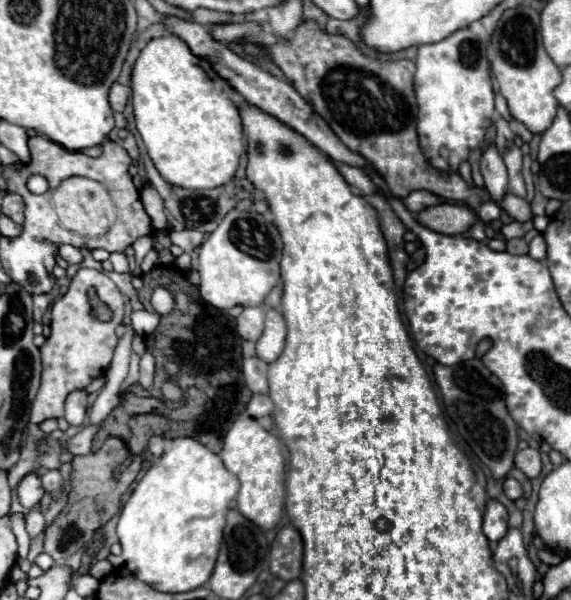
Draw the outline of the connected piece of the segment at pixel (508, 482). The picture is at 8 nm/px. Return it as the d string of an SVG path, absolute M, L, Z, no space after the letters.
M508 476L504 480L504 494L510 498L510 500L518 500L522 496L522 486L518 480L514 480L512 476Z

